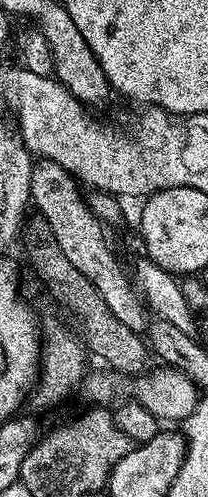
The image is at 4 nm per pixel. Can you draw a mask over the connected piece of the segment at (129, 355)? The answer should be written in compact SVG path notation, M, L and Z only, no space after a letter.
M35 213L24 222L21 234L22 245L34 271L47 279L48 289L55 295L60 294L64 303L79 319L85 333L83 339L86 348L130 377L142 374L147 367L145 362L151 359L151 351L146 340L138 332L127 329L123 321L119 321L119 317L108 308L106 299L95 289L94 283L88 281L87 277L84 277L83 273L64 256L55 233L51 232L51 225L48 225L44 217Z

